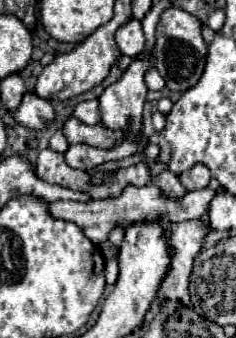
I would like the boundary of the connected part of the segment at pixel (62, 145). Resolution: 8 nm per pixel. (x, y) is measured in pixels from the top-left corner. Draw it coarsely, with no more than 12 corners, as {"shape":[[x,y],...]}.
{"shape":[[61,129],[51,137],[49,147],[65,153],[69,143]]}

